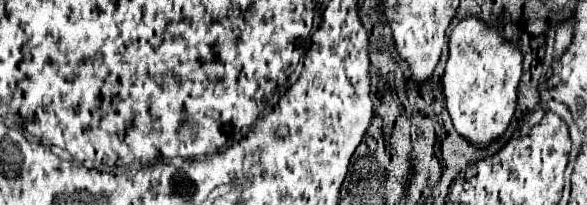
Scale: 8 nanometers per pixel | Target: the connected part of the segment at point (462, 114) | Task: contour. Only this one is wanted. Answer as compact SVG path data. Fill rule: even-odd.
M480 18L462 20L450 34L450 56L442 80L454 128L476 146L486 146L502 136L516 108L520 76L522 54L516 46L502 40L494 30L484 28Z

